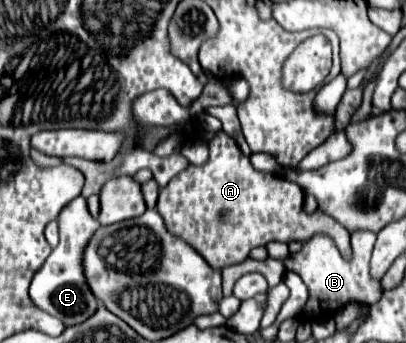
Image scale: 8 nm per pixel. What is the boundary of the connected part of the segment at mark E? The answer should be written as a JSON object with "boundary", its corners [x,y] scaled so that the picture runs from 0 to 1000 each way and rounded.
{"boundary":[[[187,574],[143,627],[143,662],[148,662],[148,714],[123,738],[108,773],[89,790],[74,831],[74,872],[84,878],[89,895],[148,930],[163,953],[172,953],[212,936],[241,901],[241,878],[232,854],[222,854],[222,837],[212,831],[212,802],[202,784],[202,738],[222,708],[227,679],[241,668],[241,644],[217,621],[212,580]]]}

